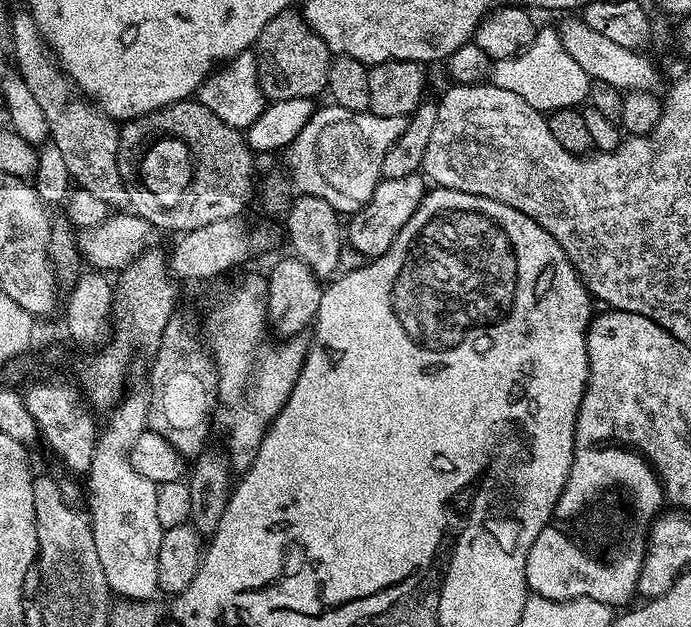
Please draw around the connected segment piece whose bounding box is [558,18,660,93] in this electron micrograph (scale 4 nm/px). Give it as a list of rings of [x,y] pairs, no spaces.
[[[582,18],[576,20],[564,20],[558,24],[560,41],[566,46],[566,54],[586,70],[586,74],[593,81],[601,80],[610,86],[621,89],[624,92],[653,92],[657,91],[660,84],[660,72],[656,69],[656,64],[648,56],[640,56],[639,51],[618,46],[618,42],[605,38],[598,34]]]

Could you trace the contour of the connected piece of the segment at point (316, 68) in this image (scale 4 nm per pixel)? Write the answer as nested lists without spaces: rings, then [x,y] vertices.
[[[289,10],[270,18],[256,39],[254,51],[258,57],[258,74],[265,101],[288,98],[316,98],[328,87],[328,75],[334,56],[326,42],[314,34],[299,11]]]

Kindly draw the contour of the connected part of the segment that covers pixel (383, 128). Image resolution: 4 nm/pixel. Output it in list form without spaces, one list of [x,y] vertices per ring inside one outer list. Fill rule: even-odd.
[[[331,102],[325,103],[325,108],[317,107],[306,126],[302,126],[302,134],[294,138],[294,142],[286,149],[288,168],[292,171],[291,183],[300,187],[299,191],[305,196],[317,196],[334,206],[334,210],[341,214],[355,214],[362,205],[374,194],[376,185],[382,179],[382,158],[386,158],[386,150],[398,142],[402,130],[406,130],[408,117],[375,116],[370,111],[355,112],[346,110],[342,106]]]

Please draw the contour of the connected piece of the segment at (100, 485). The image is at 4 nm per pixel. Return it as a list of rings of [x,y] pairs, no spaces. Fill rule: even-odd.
[[[131,381],[130,387],[121,396],[119,404],[107,413],[108,425],[103,425],[102,431],[96,438],[96,449],[92,466],[86,473],[86,500],[88,496],[87,513],[90,515],[94,547],[98,550],[98,562],[102,562],[102,570],[106,570],[106,582],[109,589],[119,597],[133,602],[148,602],[152,595],[160,592],[158,582],[158,552],[162,546],[162,538],[166,531],[158,522],[157,484],[150,478],[142,478],[132,465],[132,447],[134,442],[149,427],[148,411],[154,408],[154,392],[149,381]]]

